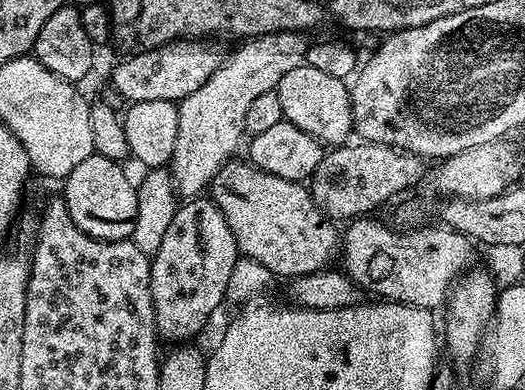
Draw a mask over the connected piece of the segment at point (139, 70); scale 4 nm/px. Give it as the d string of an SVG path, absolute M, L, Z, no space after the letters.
M181 39L170 45L148 47L143 51L145 53L136 51L125 56L128 58L118 62L112 69L111 88L128 103L146 99L166 99L179 103L186 99L186 95L190 95L190 91L198 91L198 87L202 87L202 83L214 75L222 60L212 43L204 39Z

